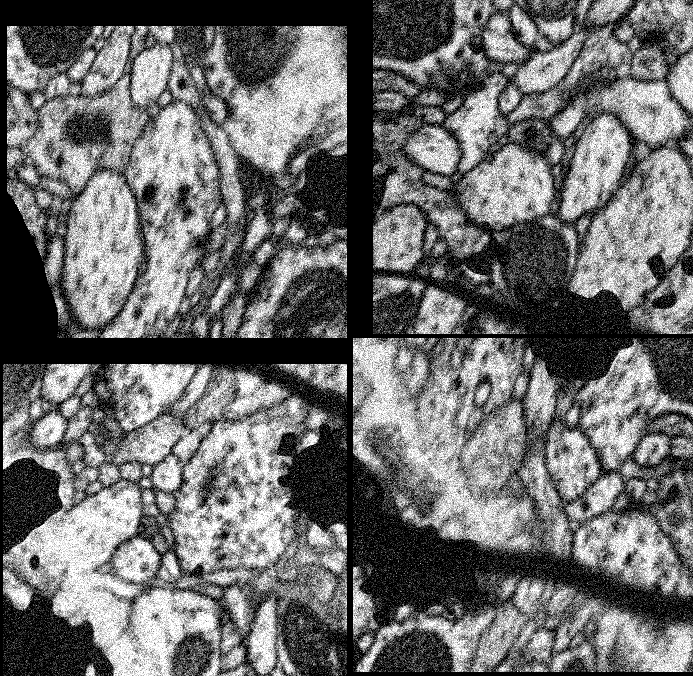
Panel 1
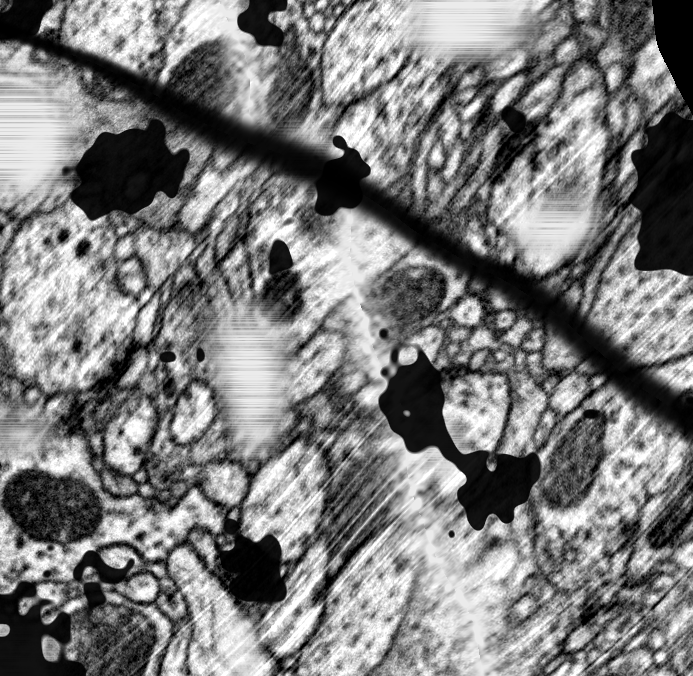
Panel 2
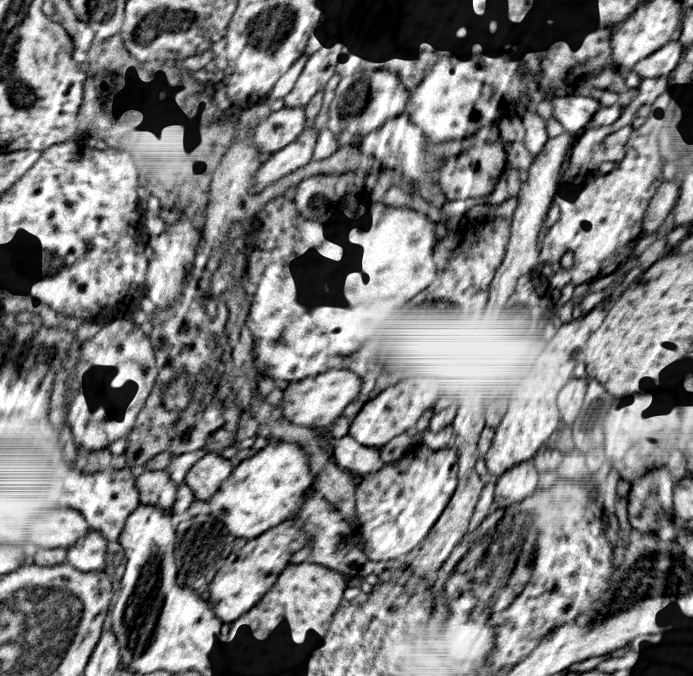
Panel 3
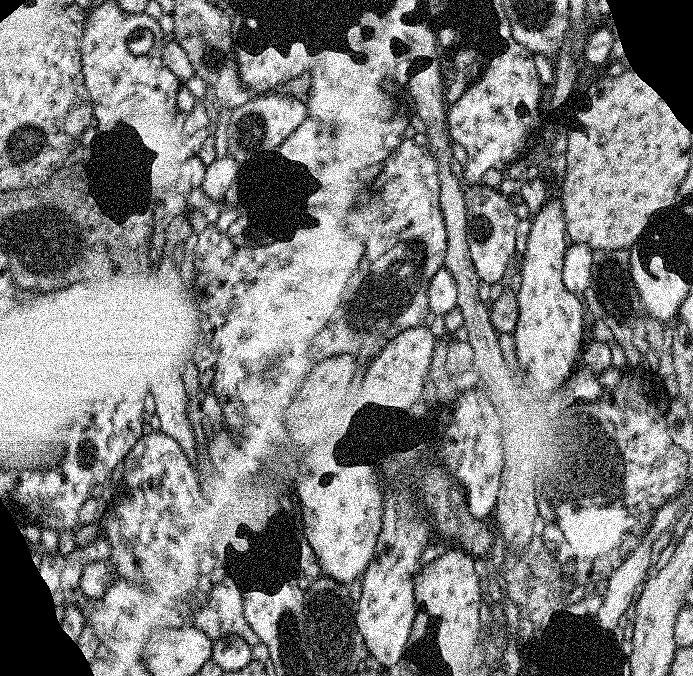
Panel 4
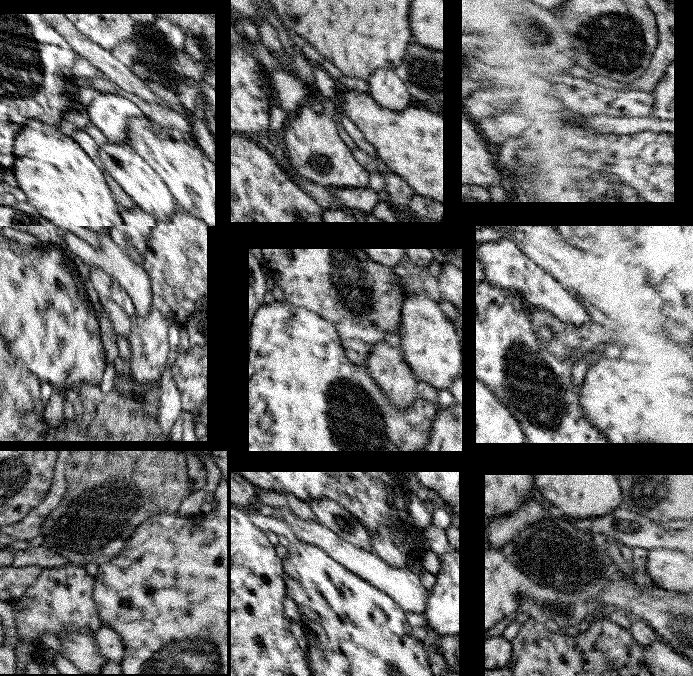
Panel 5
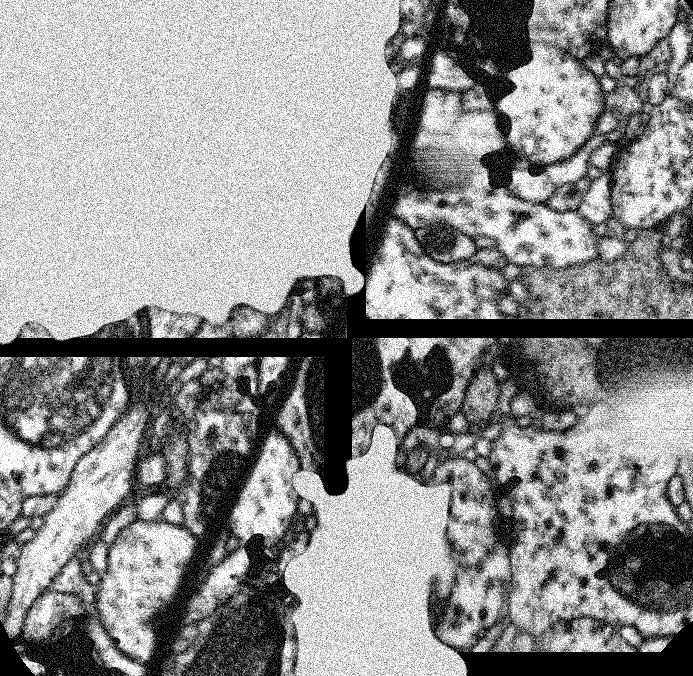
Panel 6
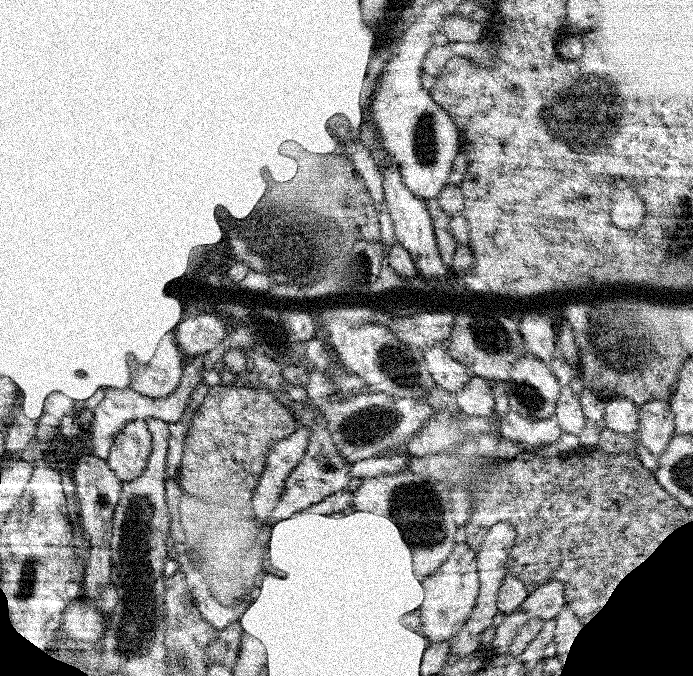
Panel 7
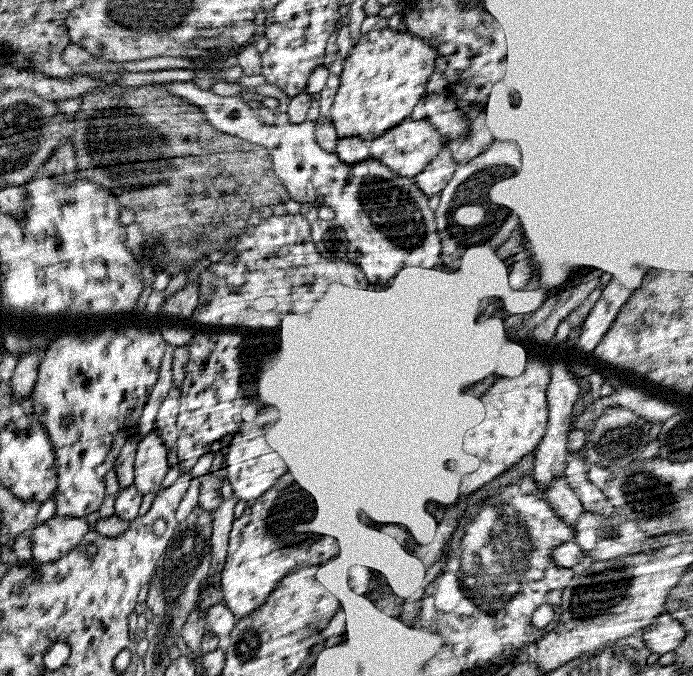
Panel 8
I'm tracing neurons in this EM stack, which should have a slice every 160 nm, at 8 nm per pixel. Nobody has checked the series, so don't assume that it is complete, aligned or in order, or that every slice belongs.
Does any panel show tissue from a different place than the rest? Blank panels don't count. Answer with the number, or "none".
7

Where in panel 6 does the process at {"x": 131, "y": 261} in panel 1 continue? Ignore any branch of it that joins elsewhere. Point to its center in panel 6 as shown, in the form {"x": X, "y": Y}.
{"x": 547, "y": 98}

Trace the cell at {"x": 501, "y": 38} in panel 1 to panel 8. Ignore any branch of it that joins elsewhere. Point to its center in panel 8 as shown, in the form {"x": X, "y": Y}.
{"x": 25, "y": 460}

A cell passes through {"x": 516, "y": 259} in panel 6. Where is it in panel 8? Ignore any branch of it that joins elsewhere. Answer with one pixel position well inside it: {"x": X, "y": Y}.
{"x": 382, "y": 224}

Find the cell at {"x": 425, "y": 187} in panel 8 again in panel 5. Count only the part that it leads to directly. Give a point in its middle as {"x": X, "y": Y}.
{"x": 146, "y": 188}

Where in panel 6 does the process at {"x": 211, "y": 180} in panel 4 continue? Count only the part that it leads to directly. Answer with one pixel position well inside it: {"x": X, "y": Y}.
{"x": 531, "y": 183}

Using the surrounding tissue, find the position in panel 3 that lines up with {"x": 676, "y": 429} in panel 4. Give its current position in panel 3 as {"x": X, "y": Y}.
{"x": 604, "y": 562}

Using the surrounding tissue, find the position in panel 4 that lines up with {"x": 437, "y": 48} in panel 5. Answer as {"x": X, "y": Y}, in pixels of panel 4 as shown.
{"x": 632, "y": 281}

